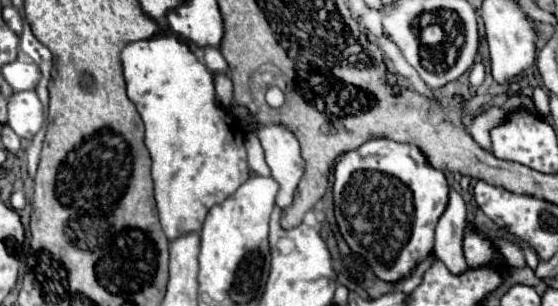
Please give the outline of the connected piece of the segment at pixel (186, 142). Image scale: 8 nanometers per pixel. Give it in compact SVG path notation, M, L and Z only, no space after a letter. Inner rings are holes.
M175 33L155 35L147 41L129 43L123 49L121 59L127 95L137 105L137 111L145 123L145 145L153 159L155 205L161 227L169 241L175 241L187 233L199 233L207 211L227 199L241 183L245 183L245 179L249 179L245 147L243 143L235 143L235 133L227 123L227 111L221 111L215 105L213 75L189 51L189 47L177 39Z

